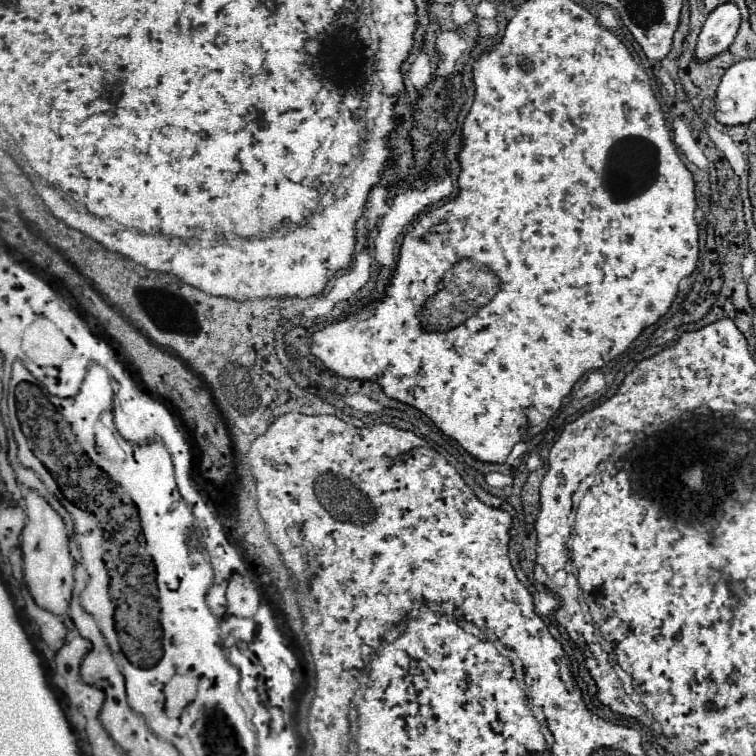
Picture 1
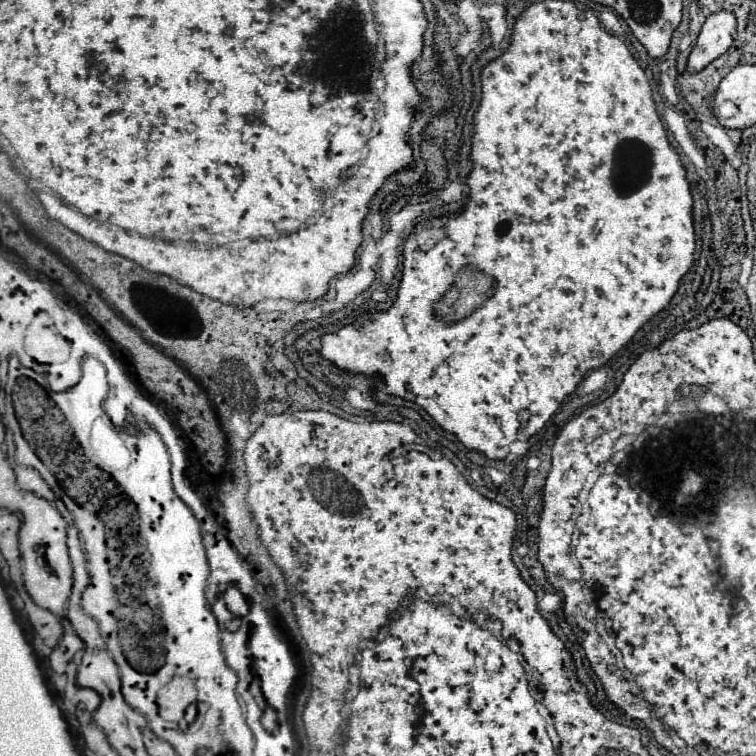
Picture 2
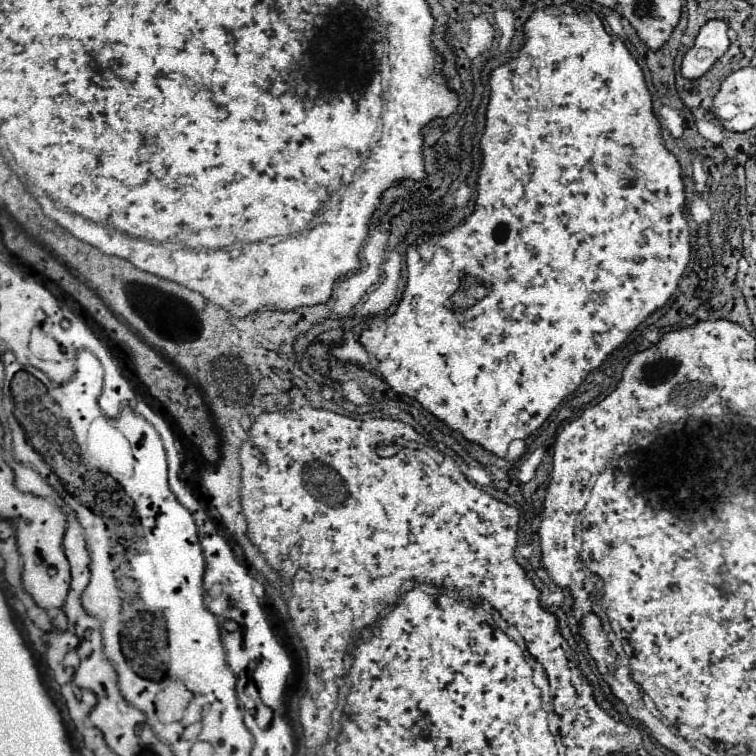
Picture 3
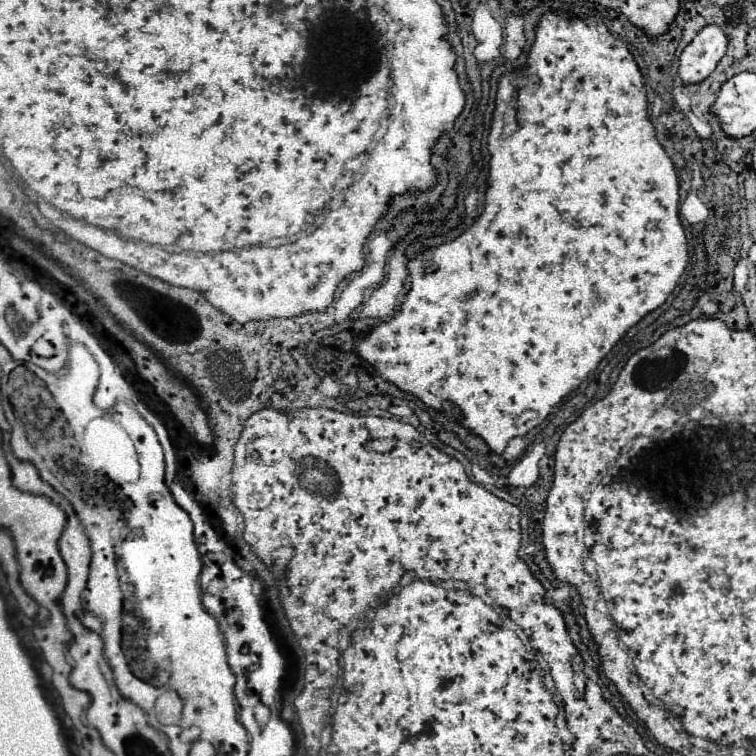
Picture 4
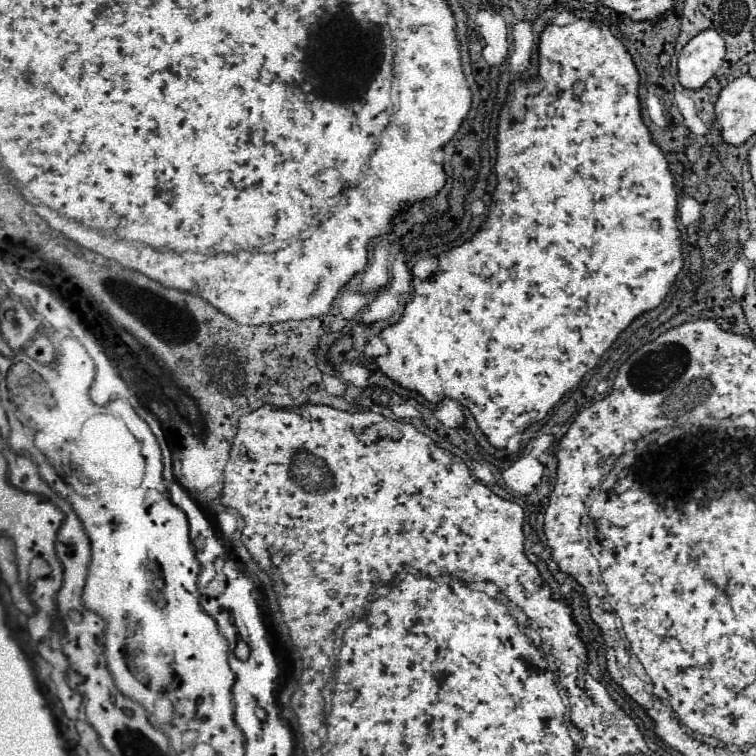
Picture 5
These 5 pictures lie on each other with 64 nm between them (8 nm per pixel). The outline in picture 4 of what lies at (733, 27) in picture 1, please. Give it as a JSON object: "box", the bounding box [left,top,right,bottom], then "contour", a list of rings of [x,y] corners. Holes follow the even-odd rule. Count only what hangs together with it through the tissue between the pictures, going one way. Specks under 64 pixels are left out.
{"box":[678,26,728,84],"contour":[[[718,26],[702,28],[696,38],[684,48],[678,60],[678,76],[684,84],[700,84],[706,80],[720,58],[726,54],[728,40]]]}

